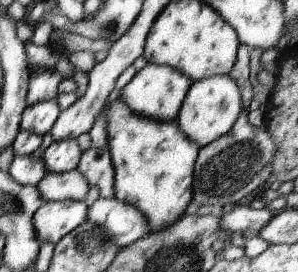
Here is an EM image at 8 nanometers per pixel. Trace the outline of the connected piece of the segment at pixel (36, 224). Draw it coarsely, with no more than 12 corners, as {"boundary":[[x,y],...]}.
{"boundary":[[47,202],[33,214],[41,242],[59,242],[87,220],[87,204]]}

